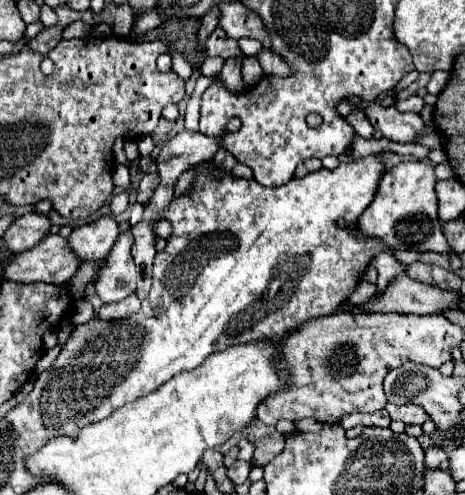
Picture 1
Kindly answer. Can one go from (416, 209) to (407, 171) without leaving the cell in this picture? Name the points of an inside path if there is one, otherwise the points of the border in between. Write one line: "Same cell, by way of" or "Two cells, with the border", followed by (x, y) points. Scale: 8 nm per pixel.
Same cell, by way of (405, 191)

